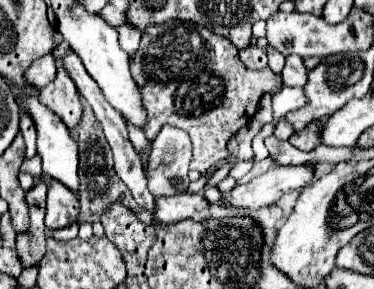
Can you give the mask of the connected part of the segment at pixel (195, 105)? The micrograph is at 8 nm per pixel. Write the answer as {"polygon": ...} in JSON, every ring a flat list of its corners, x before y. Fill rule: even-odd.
{"polygon":[[168,20,164,24,146,28,140,50,130,62,130,72,140,84,144,108,148,110,148,126,144,128,148,140,154,140,162,124,172,124,186,130,192,138,192,170,198,172,206,172,214,162,226,160,230,156,228,140,252,120,260,98,266,92,278,92,282,88,282,78,270,72,270,68,248,70,238,58,236,46,232,46,228,38,218,36,194,22,182,20]]}

